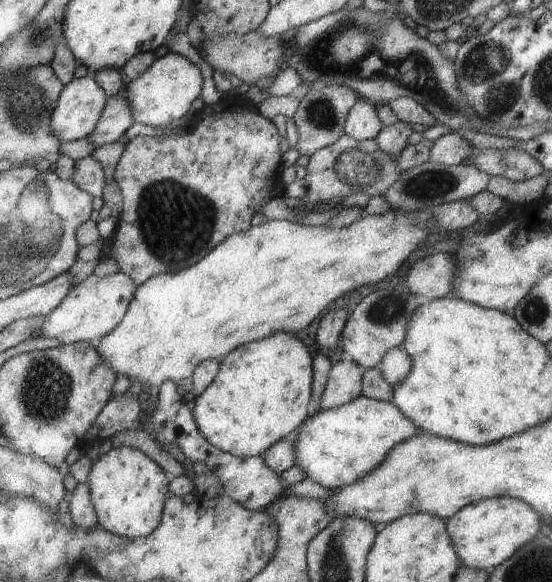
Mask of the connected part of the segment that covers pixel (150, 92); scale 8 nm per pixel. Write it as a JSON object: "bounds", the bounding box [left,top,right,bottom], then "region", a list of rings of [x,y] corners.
{"bounds":[125,51,203,126],"region":[[[169,51],[157,57],[153,65],[137,79],[127,80],[125,95],[128,97],[135,122],[153,126],[167,126],[173,120],[186,115],[191,103],[201,96],[203,73],[199,67],[187,57]]]}

